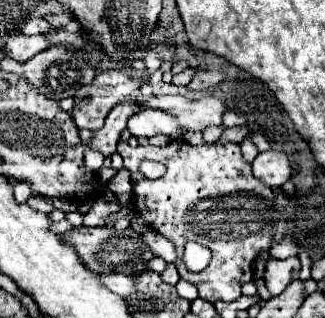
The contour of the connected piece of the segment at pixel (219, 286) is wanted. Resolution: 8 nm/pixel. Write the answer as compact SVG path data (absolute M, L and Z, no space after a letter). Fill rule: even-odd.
M121 140L117 154L123 158L123 166L131 174L135 210L149 228L173 242L179 276L195 284L199 298L207 302L237 300L241 296L241 284L251 280L251 264L255 256L261 250L269 250L285 236L295 234L299 218L305 216L305 208L297 206L297 196L289 198L279 188L269 188L253 176L251 164L243 162L237 144L191 146L181 140L169 142L163 148L151 144L131 148ZM141 160L165 164L165 176L159 180L145 178L139 170ZM189 240L199 242L213 254L209 266L199 274L189 272L181 262L183 246Z

